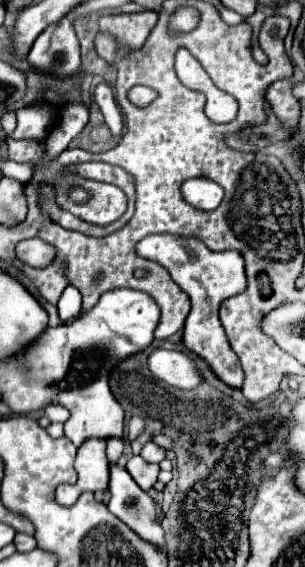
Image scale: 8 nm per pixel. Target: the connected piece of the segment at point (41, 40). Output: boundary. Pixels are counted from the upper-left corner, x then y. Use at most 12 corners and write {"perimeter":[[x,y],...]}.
{"perimeter":[[67,18],[37,36],[27,58],[55,78],[79,74],[81,56]]}

